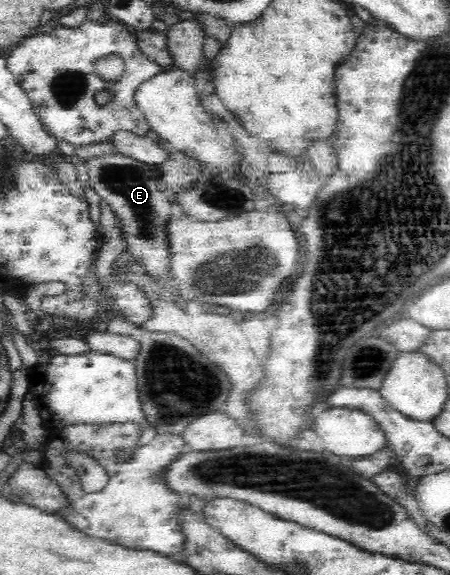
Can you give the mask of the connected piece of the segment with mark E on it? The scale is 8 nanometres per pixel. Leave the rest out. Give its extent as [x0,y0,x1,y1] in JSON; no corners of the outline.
[83,152,171,275]

